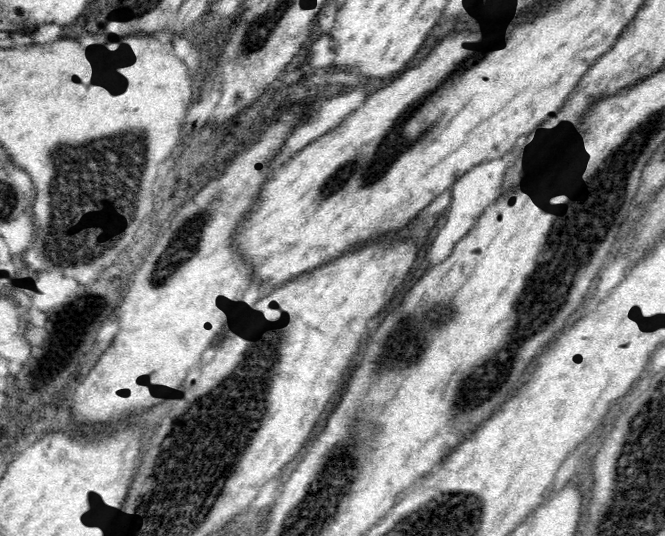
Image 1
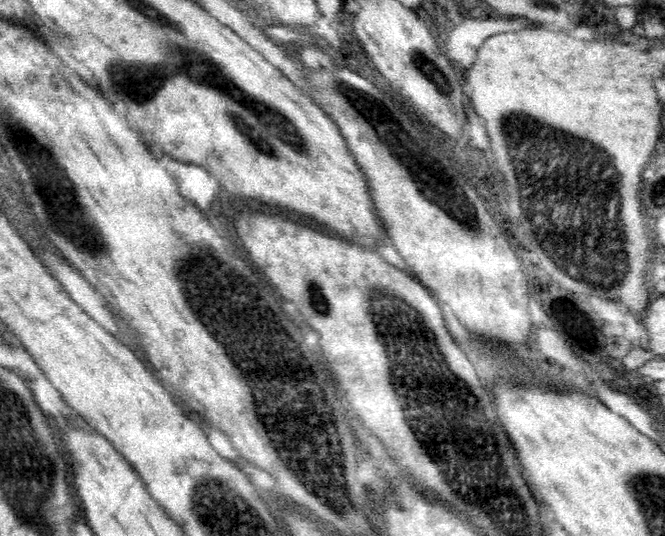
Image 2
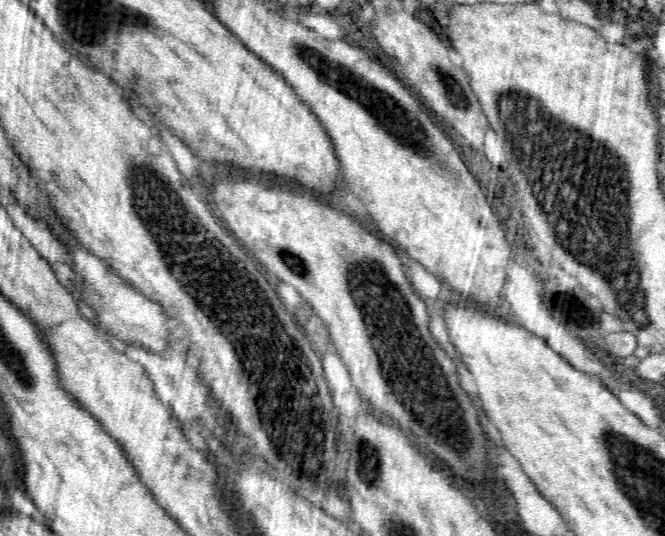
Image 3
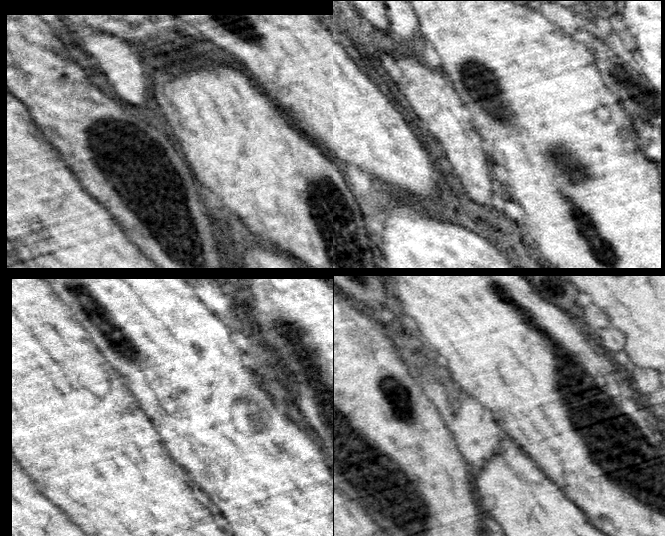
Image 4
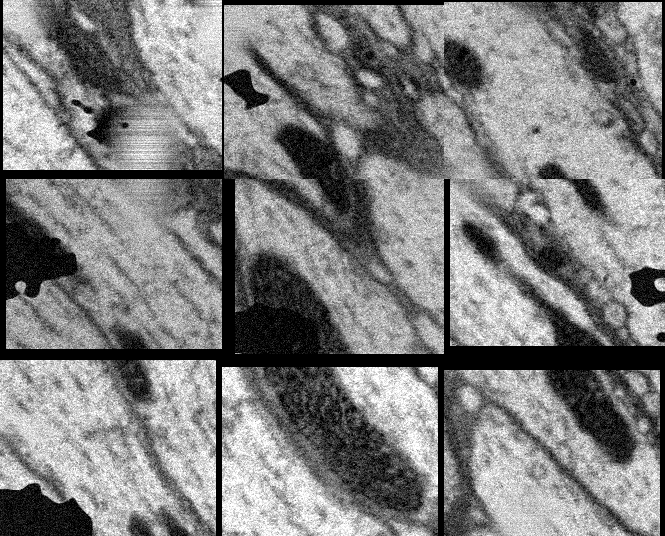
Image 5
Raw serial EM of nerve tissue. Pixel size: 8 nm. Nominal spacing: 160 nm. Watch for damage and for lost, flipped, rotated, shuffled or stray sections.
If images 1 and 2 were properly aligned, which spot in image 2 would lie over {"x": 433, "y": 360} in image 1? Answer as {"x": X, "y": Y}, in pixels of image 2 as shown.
{"x": 226, "y": 350}

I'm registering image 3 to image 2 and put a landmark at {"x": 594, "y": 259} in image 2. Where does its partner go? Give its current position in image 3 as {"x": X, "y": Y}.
{"x": 603, "y": 257}

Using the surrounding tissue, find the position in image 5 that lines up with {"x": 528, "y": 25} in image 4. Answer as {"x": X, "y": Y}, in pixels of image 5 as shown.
{"x": 526, "y": 30}

